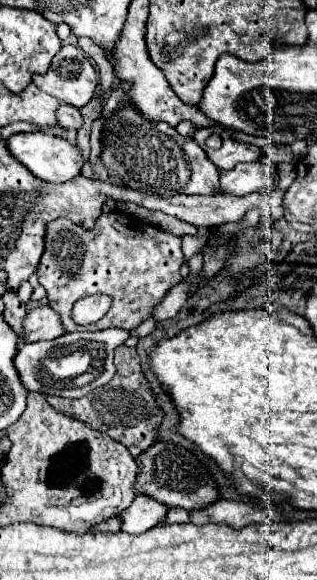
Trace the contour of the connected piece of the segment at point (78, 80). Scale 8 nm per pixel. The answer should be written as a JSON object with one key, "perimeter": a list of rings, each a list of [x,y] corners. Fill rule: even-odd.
{"perimeter":[[[64,45],[52,59],[48,73],[34,75],[32,81],[38,89],[46,91],[58,101],[80,109],[92,99],[98,85],[98,75],[78,47]]]}

